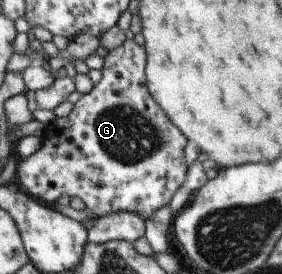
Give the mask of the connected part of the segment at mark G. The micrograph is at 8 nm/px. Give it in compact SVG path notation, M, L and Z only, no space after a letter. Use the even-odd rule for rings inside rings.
M128 38L122 45L109 51L108 55L104 58L104 65L102 68L103 77L99 83L93 85L91 91L83 94L76 102L75 109L68 118L58 118L55 120L54 125L46 128L44 132L42 148L35 152L32 156L25 159L20 159L19 166L17 168L16 180L20 184L20 188L26 191L31 197L40 199L50 205L55 204L56 200L60 196L66 196L66 194L72 197L78 197L84 200L87 204L87 208L94 212L97 217L103 217L104 215L111 215L117 212L139 212L141 216L145 216L150 219L154 216L156 211L170 204L173 201L174 195L180 187L186 182L187 174L189 173L188 166L184 162L184 148L188 144L189 138L184 136L184 133L178 126L173 123L168 113L156 102L155 97L149 91L147 85L147 48L136 42L136 40Z

